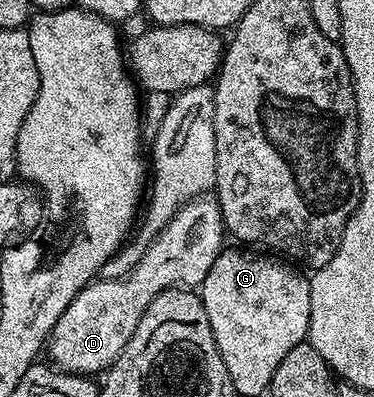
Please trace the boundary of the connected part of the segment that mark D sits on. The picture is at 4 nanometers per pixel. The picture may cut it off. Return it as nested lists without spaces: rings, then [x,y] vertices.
[[[195,199],[183,205],[157,237],[147,244],[150,246],[142,262],[127,277],[118,277],[115,281],[95,279],[74,296],[50,332],[49,360],[68,373],[98,375],[109,369],[120,351],[124,351],[128,339],[132,339],[148,303],[152,303],[156,295],[175,288],[179,283],[186,287],[201,286],[224,248],[222,237],[222,209],[217,200]]]

